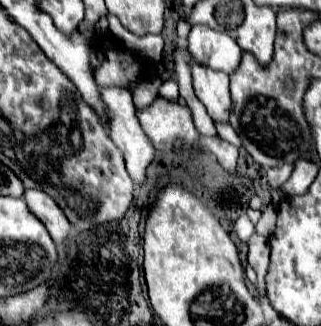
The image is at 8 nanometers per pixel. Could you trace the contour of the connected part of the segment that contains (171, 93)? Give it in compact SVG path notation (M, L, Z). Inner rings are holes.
M173 80L164 81L159 88L158 95L168 100L177 101L179 98L179 87Z

